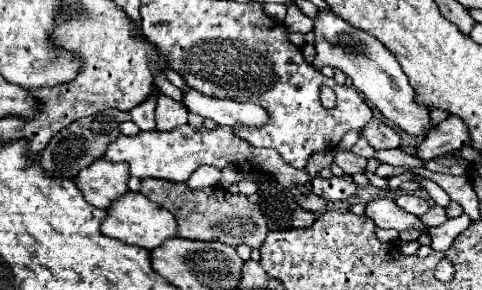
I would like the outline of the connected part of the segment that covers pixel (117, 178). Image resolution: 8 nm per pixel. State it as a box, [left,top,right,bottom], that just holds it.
[74,159,128,209]

